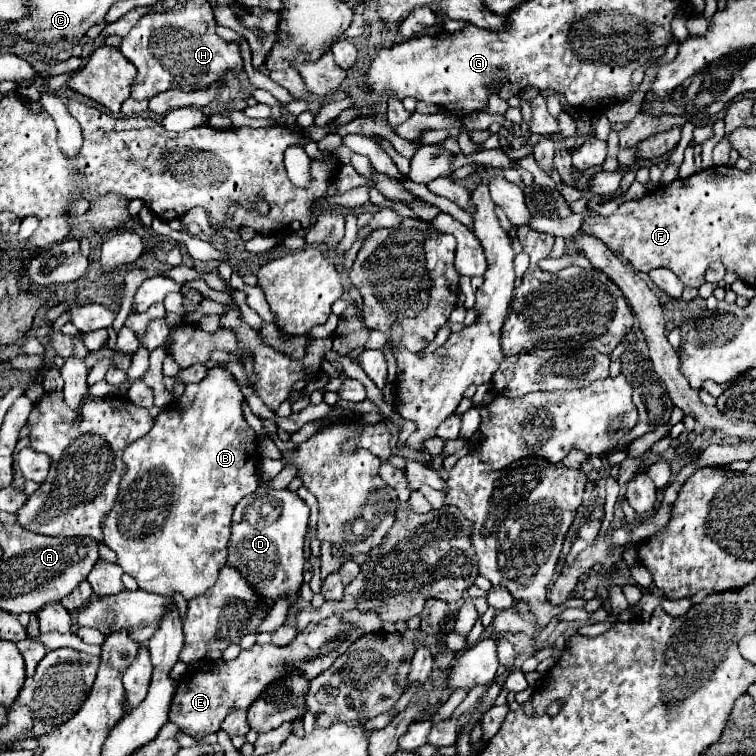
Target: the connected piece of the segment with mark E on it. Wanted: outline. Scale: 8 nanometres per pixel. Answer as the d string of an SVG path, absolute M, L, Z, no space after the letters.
M345 611L341 615L333 615L317 625L307 625L293 643L279 647L279 645L253 645L251 649L245 649L237 655L237 659L227 663L203 663L199 669L187 673L177 683L177 695L173 697L171 709L169 709L169 721L177 723L183 733L187 733L193 739L203 739L205 735L217 733L223 719L231 709L245 709L249 703L257 701L261 697L261 691L269 687L269 683L275 683L277 679L283 679L291 675L293 671L299 675L305 675L305 679L315 679L323 671L327 671L333 661L347 651L361 635L373 633L381 629L381 619L375 613L361 613L361 611Z

